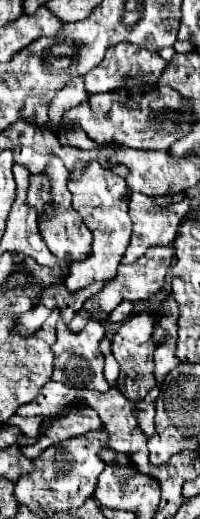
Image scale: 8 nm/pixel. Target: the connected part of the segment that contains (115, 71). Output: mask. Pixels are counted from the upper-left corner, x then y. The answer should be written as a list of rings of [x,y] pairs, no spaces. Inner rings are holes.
[[[120,42],[118,46],[110,48],[110,56],[106,56],[94,70],[90,70],[90,74],[84,76],[84,84],[90,94],[110,92],[110,90],[130,88],[130,86],[156,84],[156,80],[164,68],[166,68],[166,60],[162,60],[156,52],[142,50],[140,46],[134,46],[130,42]]]

